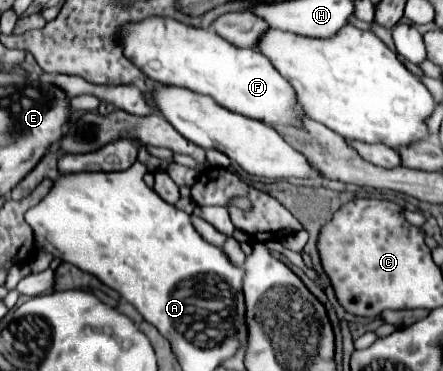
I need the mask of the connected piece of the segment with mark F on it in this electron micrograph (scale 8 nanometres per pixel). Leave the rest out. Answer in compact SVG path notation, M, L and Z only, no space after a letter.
M159 16L129 24L123 32L125 36L121 38L125 40L121 42L125 44L125 56L151 80L211 96L217 104L223 104L223 108L263 120L269 126L303 126L305 112L301 104L297 104L293 86L259 50L237 48L211 30L185 26L177 20Z

